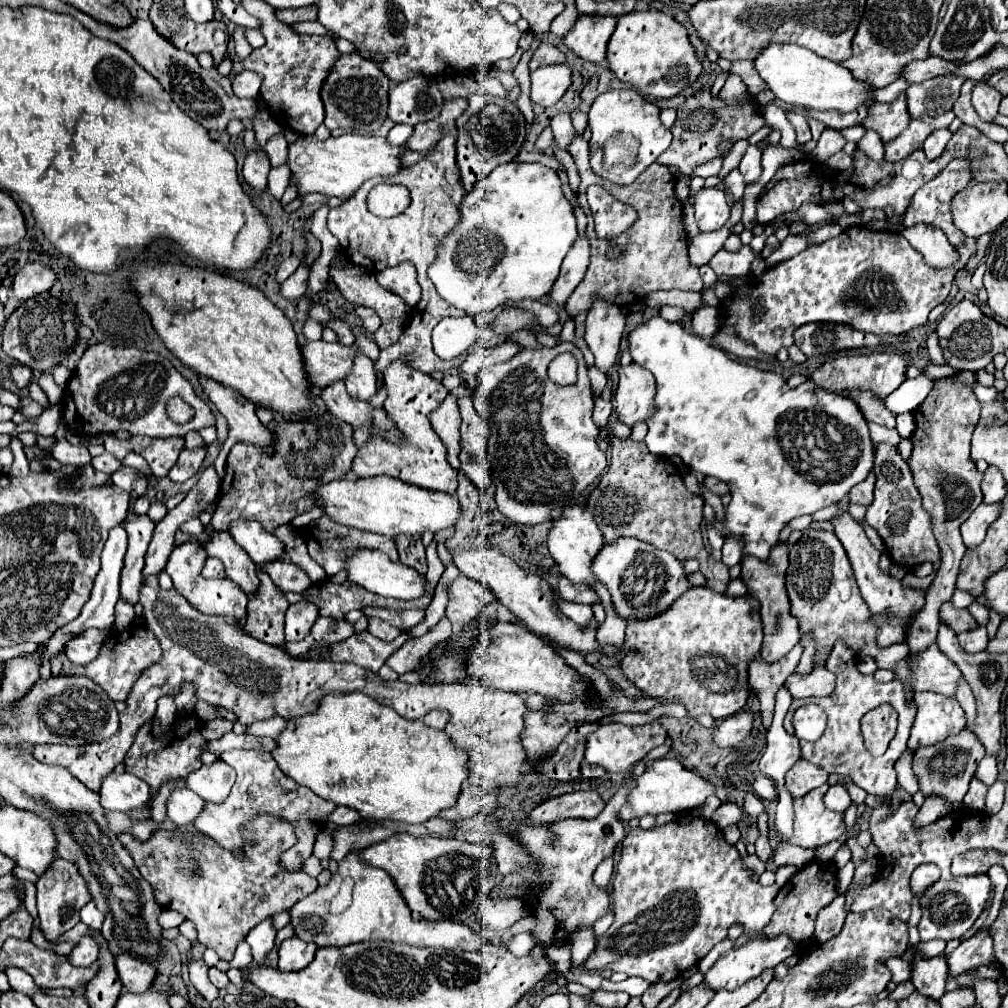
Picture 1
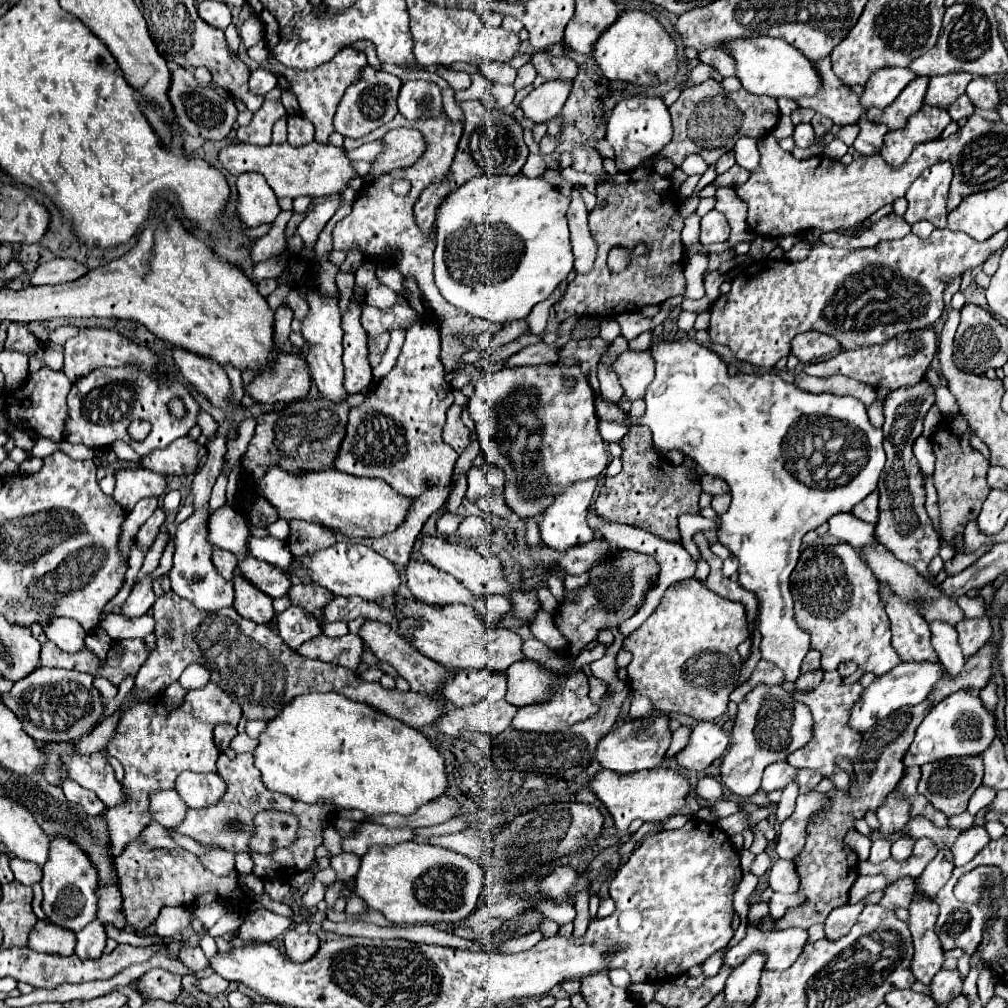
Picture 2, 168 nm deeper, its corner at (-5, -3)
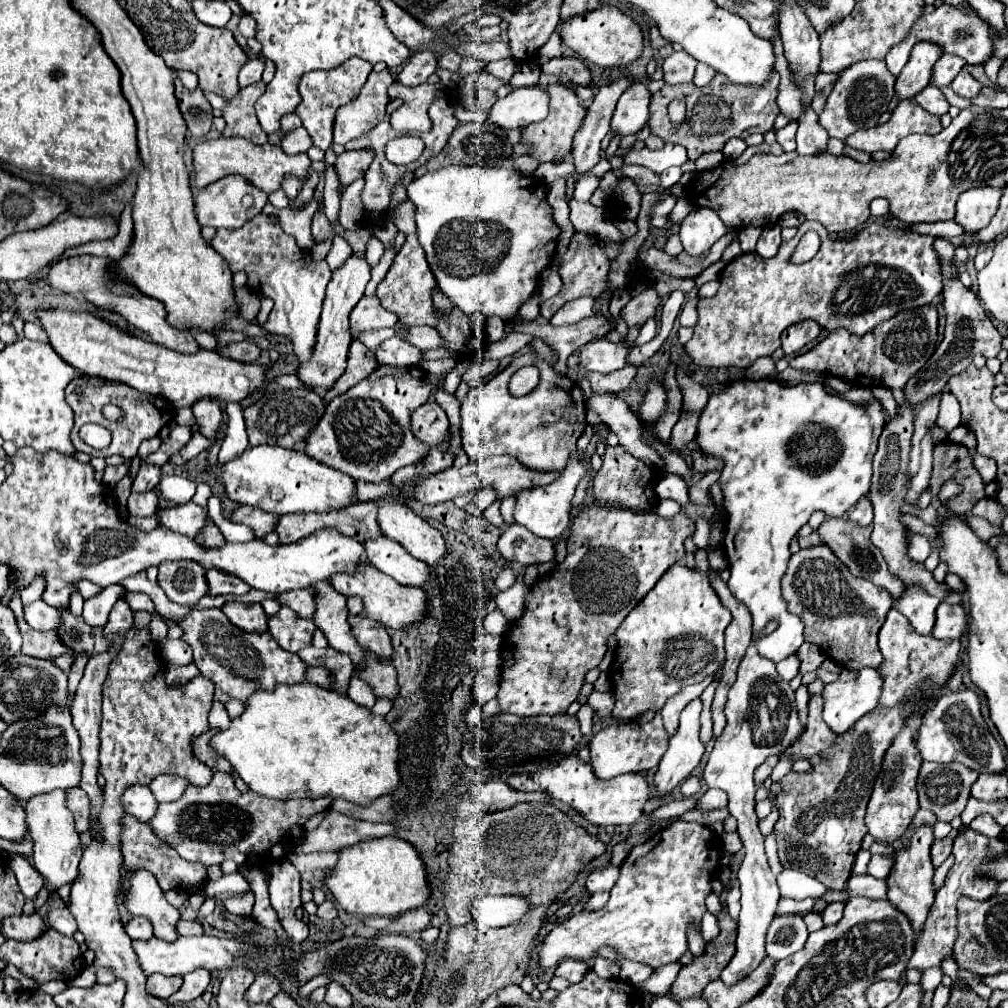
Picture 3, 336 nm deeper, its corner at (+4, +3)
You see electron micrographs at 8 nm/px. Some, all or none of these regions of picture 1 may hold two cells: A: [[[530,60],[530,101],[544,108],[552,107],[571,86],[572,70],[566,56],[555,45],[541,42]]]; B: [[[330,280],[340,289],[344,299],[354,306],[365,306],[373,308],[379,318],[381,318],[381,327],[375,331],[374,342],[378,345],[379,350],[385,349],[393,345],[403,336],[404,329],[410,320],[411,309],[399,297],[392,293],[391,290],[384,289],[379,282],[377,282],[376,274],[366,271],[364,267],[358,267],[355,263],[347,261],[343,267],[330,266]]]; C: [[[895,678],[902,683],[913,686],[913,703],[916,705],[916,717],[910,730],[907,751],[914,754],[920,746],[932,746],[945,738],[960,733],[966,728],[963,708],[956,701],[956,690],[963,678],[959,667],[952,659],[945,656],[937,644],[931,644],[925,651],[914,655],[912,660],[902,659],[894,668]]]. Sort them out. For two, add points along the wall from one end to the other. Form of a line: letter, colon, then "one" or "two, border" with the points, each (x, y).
A: two, border (565, 62), (544, 64), (531, 72)
B: one
C: two, border (914, 692), (933, 690), (955, 698)

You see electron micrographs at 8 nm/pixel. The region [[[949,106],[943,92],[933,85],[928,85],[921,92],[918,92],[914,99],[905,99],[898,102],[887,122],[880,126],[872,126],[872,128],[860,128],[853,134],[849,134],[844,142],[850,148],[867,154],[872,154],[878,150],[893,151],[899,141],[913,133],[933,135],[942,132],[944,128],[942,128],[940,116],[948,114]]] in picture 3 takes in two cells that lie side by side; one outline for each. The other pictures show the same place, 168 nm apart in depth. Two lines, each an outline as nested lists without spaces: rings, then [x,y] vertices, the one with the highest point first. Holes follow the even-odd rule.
[[[928,85],[921,92],[918,92],[914,96],[914,100],[923,108],[926,108],[929,114],[940,117],[949,112],[950,105],[947,102],[947,98],[943,96],[943,92],[939,88],[933,87],[933,85]]]
[[[914,99],[898,102],[891,117],[884,124],[860,128],[844,141],[857,151],[872,154],[876,151],[893,151],[899,141],[913,133],[933,135],[942,132],[940,117],[929,114]]]

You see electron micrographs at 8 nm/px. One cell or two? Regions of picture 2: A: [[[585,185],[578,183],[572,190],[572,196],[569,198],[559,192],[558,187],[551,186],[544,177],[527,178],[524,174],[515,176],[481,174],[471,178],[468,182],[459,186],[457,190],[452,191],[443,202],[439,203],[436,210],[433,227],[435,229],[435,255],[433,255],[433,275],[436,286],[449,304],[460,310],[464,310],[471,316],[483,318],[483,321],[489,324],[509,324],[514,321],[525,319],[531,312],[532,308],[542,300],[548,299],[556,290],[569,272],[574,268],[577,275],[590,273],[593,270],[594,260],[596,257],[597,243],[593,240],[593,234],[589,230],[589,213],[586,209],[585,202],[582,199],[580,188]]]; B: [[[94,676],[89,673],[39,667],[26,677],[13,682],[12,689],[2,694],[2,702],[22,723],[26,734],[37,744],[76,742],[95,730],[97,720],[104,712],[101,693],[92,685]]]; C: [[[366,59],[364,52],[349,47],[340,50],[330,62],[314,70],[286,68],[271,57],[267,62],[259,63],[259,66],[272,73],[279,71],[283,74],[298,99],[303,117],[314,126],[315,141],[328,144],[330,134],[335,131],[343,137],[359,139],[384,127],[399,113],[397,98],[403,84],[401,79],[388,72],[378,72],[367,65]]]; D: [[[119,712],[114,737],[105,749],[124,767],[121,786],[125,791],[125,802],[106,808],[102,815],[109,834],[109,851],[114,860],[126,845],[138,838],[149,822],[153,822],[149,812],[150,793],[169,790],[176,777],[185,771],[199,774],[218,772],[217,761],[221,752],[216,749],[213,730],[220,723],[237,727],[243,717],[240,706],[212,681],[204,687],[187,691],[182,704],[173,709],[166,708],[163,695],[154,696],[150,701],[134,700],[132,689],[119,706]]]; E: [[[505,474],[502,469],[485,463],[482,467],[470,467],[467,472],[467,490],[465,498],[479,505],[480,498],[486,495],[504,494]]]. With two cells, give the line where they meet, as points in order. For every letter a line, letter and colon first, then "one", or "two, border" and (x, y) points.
A: two, border (569, 197), (566, 221), (573, 255), (573, 267)
B: one
C: two, border (366, 64), (361, 70), (360, 76), (344, 91), (337, 104), (332, 118), (335, 130)
D: one
E: one

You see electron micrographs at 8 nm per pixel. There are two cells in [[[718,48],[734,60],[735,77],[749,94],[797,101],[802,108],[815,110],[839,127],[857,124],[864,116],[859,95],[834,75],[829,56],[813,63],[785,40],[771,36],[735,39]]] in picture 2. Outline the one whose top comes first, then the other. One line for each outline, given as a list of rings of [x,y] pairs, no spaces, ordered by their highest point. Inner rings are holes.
[[[758,36],[735,39],[722,43],[718,48],[734,60],[735,77],[741,88],[749,94],[797,101],[800,97],[813,97],[821,89],[821,75],[816,71],[814,63],[780,38]]]
[[[829,56],[821,58],[814,66],[821,75],[821,89],[813,97],[800,97],[798,104],[830,118],[839,127],[857,124],[864,116],[859,95],[834,75]]]

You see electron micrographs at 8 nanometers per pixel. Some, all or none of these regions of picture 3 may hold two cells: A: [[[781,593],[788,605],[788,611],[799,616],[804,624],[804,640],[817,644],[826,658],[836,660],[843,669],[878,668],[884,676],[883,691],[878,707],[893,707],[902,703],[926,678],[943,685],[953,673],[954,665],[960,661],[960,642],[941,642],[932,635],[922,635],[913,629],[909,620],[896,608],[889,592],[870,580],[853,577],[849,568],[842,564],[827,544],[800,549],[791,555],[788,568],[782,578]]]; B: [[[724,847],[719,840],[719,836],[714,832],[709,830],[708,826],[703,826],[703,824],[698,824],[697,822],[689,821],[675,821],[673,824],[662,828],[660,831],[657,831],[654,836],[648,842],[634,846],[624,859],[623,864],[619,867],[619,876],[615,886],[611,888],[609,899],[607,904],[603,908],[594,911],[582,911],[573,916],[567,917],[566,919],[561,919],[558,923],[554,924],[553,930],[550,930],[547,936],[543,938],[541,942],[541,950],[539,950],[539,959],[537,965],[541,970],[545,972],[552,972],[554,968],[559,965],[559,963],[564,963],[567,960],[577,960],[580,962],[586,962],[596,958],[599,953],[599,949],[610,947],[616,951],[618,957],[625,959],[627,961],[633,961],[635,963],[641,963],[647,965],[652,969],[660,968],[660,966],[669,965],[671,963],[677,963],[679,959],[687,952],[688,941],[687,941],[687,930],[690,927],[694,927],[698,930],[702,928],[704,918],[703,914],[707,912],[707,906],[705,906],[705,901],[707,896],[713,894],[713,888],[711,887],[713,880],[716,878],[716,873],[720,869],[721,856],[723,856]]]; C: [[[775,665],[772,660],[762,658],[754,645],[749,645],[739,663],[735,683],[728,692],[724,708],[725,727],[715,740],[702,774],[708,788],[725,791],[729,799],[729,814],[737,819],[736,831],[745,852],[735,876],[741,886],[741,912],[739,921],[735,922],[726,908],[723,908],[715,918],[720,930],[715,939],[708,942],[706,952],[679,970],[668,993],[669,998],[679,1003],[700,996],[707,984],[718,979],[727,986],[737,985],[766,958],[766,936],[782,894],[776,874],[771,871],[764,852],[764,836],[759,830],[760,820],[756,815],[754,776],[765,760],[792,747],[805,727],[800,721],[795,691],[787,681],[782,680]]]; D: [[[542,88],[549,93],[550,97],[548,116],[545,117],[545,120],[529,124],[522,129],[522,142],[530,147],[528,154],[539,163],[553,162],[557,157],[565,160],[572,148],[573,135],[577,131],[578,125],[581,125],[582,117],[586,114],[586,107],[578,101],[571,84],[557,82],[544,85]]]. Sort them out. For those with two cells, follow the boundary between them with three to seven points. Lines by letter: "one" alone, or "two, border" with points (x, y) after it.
A: two, border (894, 605), (886, 613), (877, 632), (877, 645), (882, 655), (882, 662), (878, 667)
B: one
C: two, border (738, 922), (735, 949), (730, 960), (722, 968), (719, 975), (720, 978)
D: one

